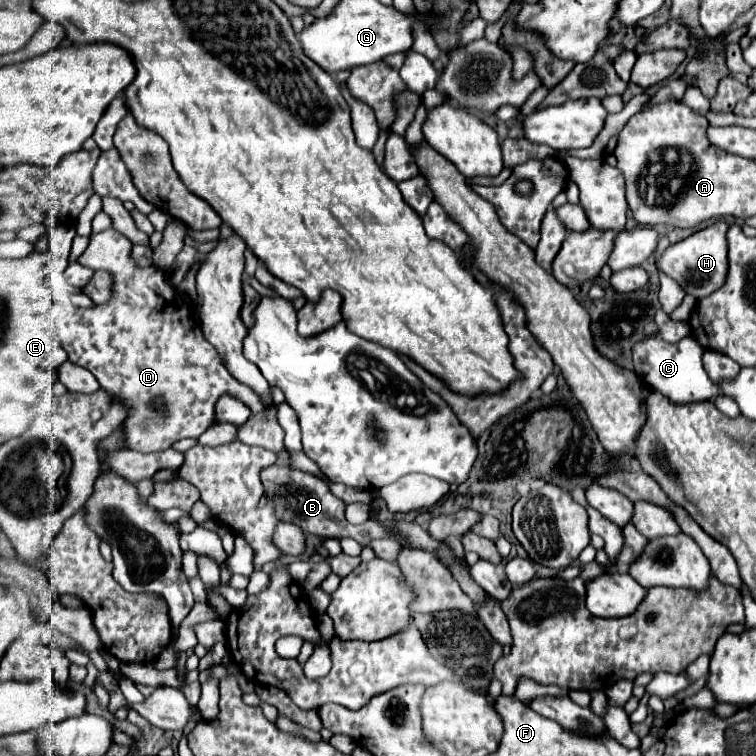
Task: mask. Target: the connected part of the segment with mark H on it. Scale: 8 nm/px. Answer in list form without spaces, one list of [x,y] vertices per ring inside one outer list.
[[[725,221],[713,223],[707,229],[697,231],[695,235],[671,245],[659,259],[659,267],[669,277],[673,277],[685,289],[685,293],[697,299],[711,295],[725,283],[725,277],[727,277],[727,237],[725,237],[727,231],[729,231],[729,225]]]

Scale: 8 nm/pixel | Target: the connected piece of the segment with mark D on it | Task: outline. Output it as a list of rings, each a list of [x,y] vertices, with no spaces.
[[[115,229],[91,233],[89,245],[77,261],[81,265],[91,267],[93,271],[105,269],[111,273],[111,299],[105,305],[97,305],[95,309],[75,309],[57,325],[63,349],[69,353],[69,361],[89,369],[99,381],[101,389],[105,389],[113,399],[125,405],[127,417],[121,425],[121,431],[127,449],[139,453],[153,453],[169,449],[179,439],[199,437],[217,421],[215,403],[223,395],[243,401],[251,409],[251,415],[261,413],[263,407],[261,403],[257,403],[257,395],[253,395],[249,387],[237,383],[229,375],[229,371],[225,371],[217,349],[205,339],[197,319],[193,317],[193,311],[189,311],[189,299],[173,287],[163,269],[153,265],[137,267],[131,249],[133,243]]]

